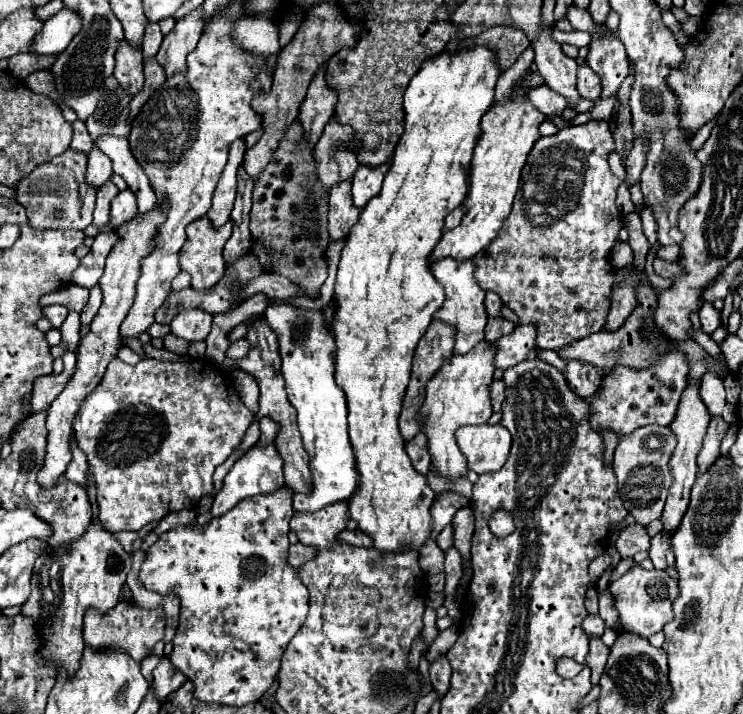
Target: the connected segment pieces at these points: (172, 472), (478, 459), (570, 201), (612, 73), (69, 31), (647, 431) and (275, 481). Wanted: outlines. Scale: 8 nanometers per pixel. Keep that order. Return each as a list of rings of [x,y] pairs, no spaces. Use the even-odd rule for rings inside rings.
[[[120,358],[108,364],[100,386],[84,398],[72,428],[96,482],[98,518],[110,532],[138,532],[170,512],[196,508],[204,494],[214,492],[214,470],[242,444],[254,420],[254,414],[242,404],[236,388],[226,378],[228,376],[208,358],[192,360],[190,366],[152,358],[140,360],[136,366],[124,364]]]
[[[480,424],[456,430],[456,442],[468,460],[468,468],[476,474],[484,474],[496,472],[504,466],[512,438],[502,424]]]
[[[590,120],[582,126],[568,126],[568,128],[558,130],[558,134],[554,134],[554,136],[540,136],[524,164],[522,178],[520,178],[520,190],[516,192],[512,214],[506,218],[504,230],[500,230],[500,234],[482,252],[478,252],[472,258],[472,262],[476,264],[474,278],[478,280],[480,288],[494,290],[502,298],[502,302],[518,316],[520,326],[524,326],[524,324],[536,326],[536,348],[558,350],[568,342],[574,342],[578,338],[586,338],[588,334],[600,332],[604,326],[604,316],[608,312],[608,292],[614,282],[614,268],[608,262],[608,256],[610,256],[610,250],[618,244],[618,240],[620,240],[618,232],[622,228],[622,214],[616,206],[616,188],[618,188],[620,180],[610,172],[610,166],[608,166],[608,154],[612,150],[614,150],[614,140],[612,140],[608,122],[602,122],[602,120]]]
[[[592,34],[592,44],[586,62],[602,80],[600,100],[616,96],[620,84],[628,76],[628,56],[620,38]]]
[[[62,8],[56,16],[48,18],[42,24],[40,32],[34,34],[30,54],[56,56],[70,44],[70,40],[78,30],[80,30],[80,18],[76,18],[72,10]]]
[[[656,424],[634,430],[630,436],[620,440],[620,444],[616,446],[612,468],[614,468],[614,474],[618,478],[620,498],[626,506],[626,510],[634,516],[634,520],[638,524],[648,526],[652,520],[662,516],[664,502],[666,502],[668,490],[672,486],[672,472],[668,470],[668,460],[670,460],[674,446],[676,446],[676,438],[670,432],[670,428],[668,426],[656,426]],[[652,436],[662,438],[658,448],[648,446],[648,440]],[[664,486],[668,486],[668,488],[664,488]]]
[[[252,446],[240,460],[236,460],[232,470],[226,474],[220,492],[214,496],[214,504],[210,512],[214,516],[226,514],[230,508],[234,508],[244,498],[250,498],[256,494],[272,494],[280,488],[284,488],[284,474],[282,474],[282,458],[278,456],[276,448],[274,446],[266,446],[266,448]]]

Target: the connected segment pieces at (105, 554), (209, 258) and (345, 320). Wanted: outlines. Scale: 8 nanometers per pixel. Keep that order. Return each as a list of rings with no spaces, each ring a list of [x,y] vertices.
[[[92,522],[92,526],[86,530],[86,534],[74,542],[72,546],[68,546],[66,550],[58,550],[58,548],[46,548],[36,564],[34,564],[34,572],[32,572],[32,594],[28,598],[28,602],[22,606],[22,616],[32,618],[36,624],[44,626],[42,636],[46,638],[46,646],[42,650],[42,662],[52,664],[54,670],[66,670],[70,676],[78,670],[80,666],[80,658],[84,652],[84,640],[82,640],[82,618],[86,614],[86,610],[98,610],[100,614],[106,614],[106,610],[112,610],[118,602],[120,602],[120,588],[126,580],[126,574],[130,570],[130,554],[120,546],[118,540],[112,538],[112,534],[100,524],[100,522]]]
[[[206,216],[186,228],[188,240],[180,250],[180,268],[192,276],[194,290],[210,290],[224,274],[222,248],[232,234],[232,220],[214,230]]]
[[[482,46],[464,50],[460,54],[456,52],[446,52],[440,54],[436,58],[428,58],[422,62],[420,72],[410,80],[406,94],[404,94],[404,134],[400,136],[400,142],[396,146],[396,152],[392,156],[390,162],[390,170],[384,176],[382,182],[382,190],[378,196],[374,196],[366,208],[360,212],[358,222],[352,226],[350,234],[346,236],[346,244],[340,252],[340,264],[338,264],[338,278],[336,278],[336,288],[334,288],[334,296],[332,296],[332,330],[338,342],[338,352],[336,352],[336,384],[344,390],[346,394],[346,402],[348,402],[348,434],[350,434],[350,442],[354,448],[354,456],[356,456],[356,470],[358,470],[358,488],[352,494],[352,498],[346,500],[348,504],[348,516],[358,524],[358,530],[362,530],[364,534],[368,534],[374,542],[374,548],[386,554],[392,552],[406,552],[406,550],[420,550],[422,544],[430,538],[430,524],[432,524],[432,516],[428,514],[436,494],[434,490],[428,486],[426,476],[418,474],[412,464],[410,458],[404,450],[404,440],[402,434],[398,430],[398,416],[400,416],[400,408],[402,408],[402,398],[410,380],[410,366],[412,366],[412,356],[414,356],[414,348],[418,346],[420,338],[424,336],[428,324],[432,322],[434,312],[442,306],[444,302],[444,290],[442,286],[438,286],[436,278],[430,274],[430,266],[428,266],[428,258],[432,248],[436,246],[436,242],[442,238],[442,228],[444,228],[444,218],[448,212],[452,212],[456,206],[460,206],[460,202],[466,198],[466,190],[468,190],[468,166],[470,166],[470,158],[472,158],[472,150],[476,146],[478,134],[480,134],[480,118],[484,116],[484,112],[492,106],[494,102],[494,86],[496,80],[500,76],[500,70],[496,68],[496,58],[494,52]]]

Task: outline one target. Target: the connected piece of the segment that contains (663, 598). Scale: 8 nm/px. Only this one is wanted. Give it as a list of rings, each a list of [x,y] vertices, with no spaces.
[[[640,566],[630,568],[620,580],[614,580],[610,584],[610,592],[616,602],[616,610],[620,614],[620,622],[614,628],[616,634],[638,634],[638,636],[652,636],[654,632],[660,632],[664,624],[668,624],[674,618],[672,604],[678,598],[680,590],[674,578],[668,576],[664,570],[644,570]]]

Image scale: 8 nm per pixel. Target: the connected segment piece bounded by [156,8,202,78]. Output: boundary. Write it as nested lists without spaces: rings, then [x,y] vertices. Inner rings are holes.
[[[198,8],[192,14],[178,20],[174,30],[162,40],[156,60],[164,68],[166,78],[174,76],[176,72],[188,70],[186,56],[196,48],[200,36],[202,36],[202,10]]]

